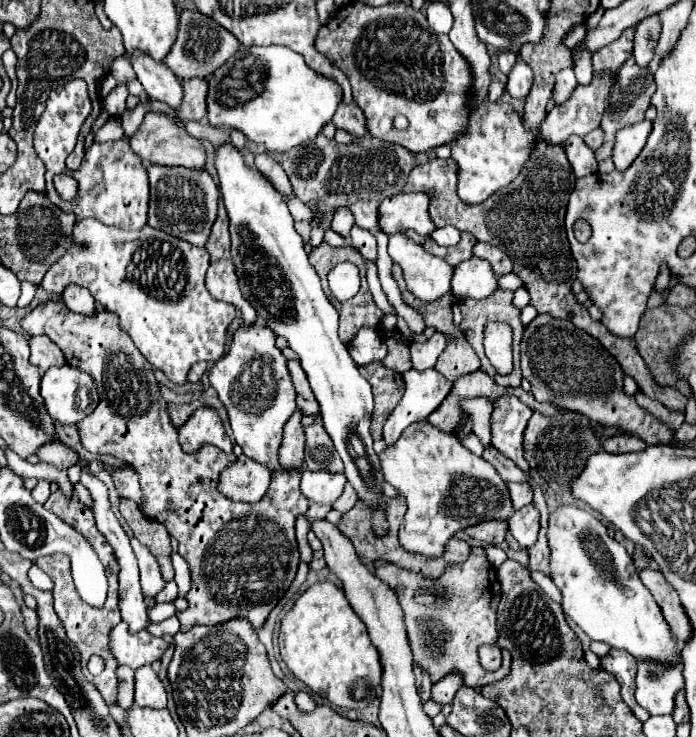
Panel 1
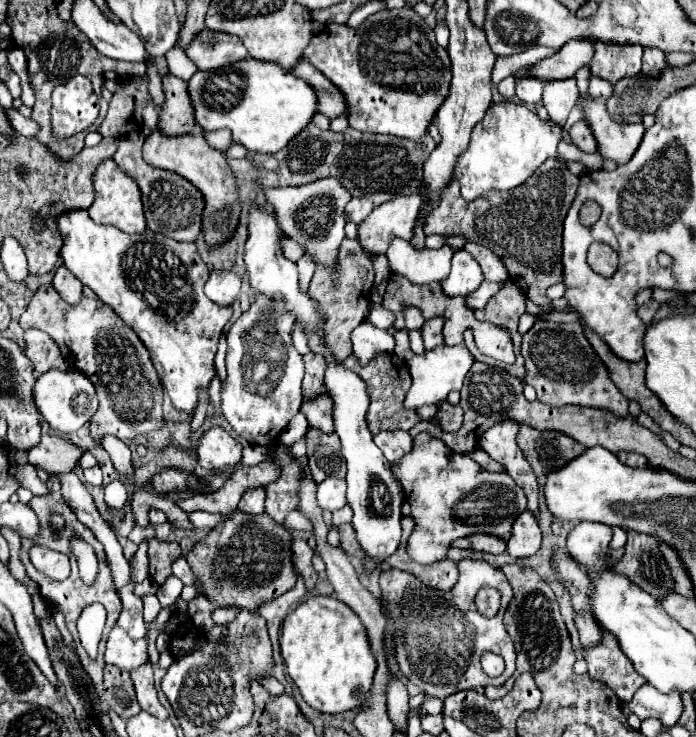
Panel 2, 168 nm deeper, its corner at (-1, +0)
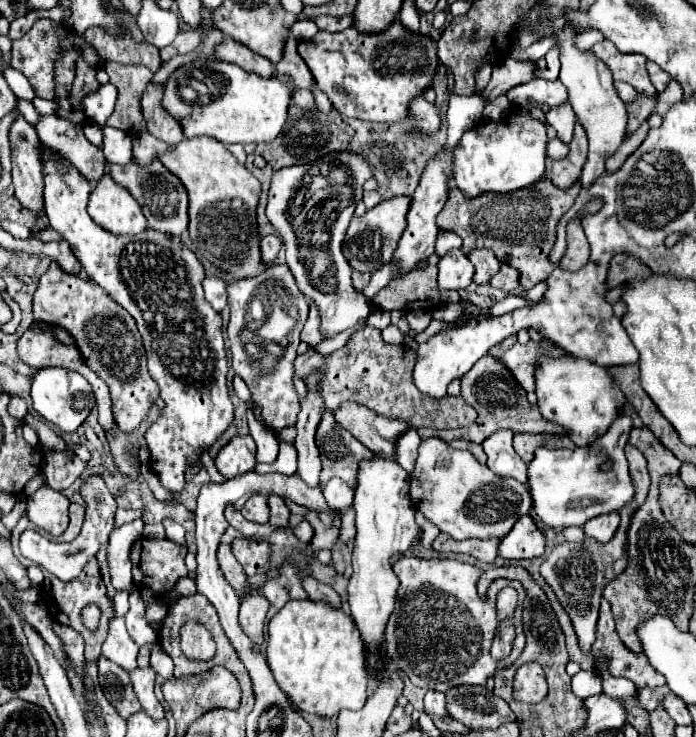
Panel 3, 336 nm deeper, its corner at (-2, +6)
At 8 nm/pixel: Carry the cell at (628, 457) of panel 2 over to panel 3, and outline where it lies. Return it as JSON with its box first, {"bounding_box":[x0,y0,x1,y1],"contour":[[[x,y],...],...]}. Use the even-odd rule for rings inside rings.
{"bounding_box":[539,444,649,656],"contour":[[[627,444],[625,446],[625,456],[629,462],[629,474],[633,478],[635,484],[635,496],[633,500],[619,512],[621,514],[621,524],[613,536],[613,540],[609,540],[607,544],[589,544],[589,536],[585,536],[583,542],[563,542],[559,546],[553,548],[553,552],[545,558],[545,562],[541,564],[539,572],[543,576],[543,580],[553,588],[559,604],[565,608],[565,612],[569,614],[577,640],[579,640],[579,648],[585,656],[591,656],[591,648],[595,642],[595,628],[597,628],[597,618],[599,618],[599,606],[601,606],[601,598],[603,598],[603,588],[617,578],[619,574],[623,574],[623,570],[627,568],[627,528],[631,522],[631,516],[635,514],[635,510],[645,502],[647,494],[649,494],[649,472],[645,466],[645,456],[635,450],[635,446]]]}

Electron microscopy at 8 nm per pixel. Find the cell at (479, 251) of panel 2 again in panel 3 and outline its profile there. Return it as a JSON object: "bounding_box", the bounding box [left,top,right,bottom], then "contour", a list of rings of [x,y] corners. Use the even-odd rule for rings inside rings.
{"bounding_box":[469,250,501,284],"contour":[[[473,250],[473,254],[469,254],[469,260],[475,266],[475,276],[473,276],[475,284],[487,284],[501,266],[493,250]]]}

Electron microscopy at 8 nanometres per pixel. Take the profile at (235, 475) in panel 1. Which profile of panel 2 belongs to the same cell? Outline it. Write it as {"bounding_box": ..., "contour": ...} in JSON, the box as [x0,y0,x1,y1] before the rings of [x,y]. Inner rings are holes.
{"bounding_box":[238,488,266,514],"contour":[[[248,488],[242,494],[238,508],[248,514],[260,514],[260,512],[264,512],[264,496],[266,496],[264,488]]]}

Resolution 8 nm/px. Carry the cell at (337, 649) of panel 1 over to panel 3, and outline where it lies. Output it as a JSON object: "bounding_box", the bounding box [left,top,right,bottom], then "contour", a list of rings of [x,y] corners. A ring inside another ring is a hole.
{"bounding_box":[265,600,369,718],"contour":[[[313,600],[287,602],[269,622],[269,640],[265,656],[279,688],[303,712],[331,718],[333,714],[339,714],[343,708],[361,710],[367,700],[369,672],[365,648],[357,634],[357,626],[351,622],[351,616],[343,614],[343,610],[333,610],[331,606],[323,606],[323,602]]]}

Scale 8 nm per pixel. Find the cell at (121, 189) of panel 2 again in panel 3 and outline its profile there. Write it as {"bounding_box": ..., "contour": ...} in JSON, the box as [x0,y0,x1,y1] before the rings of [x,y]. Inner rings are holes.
{"bounding_box":[89,174,147,234],"contour":[[[109,174],[93,188],[93,204],[89,216],[95,224],[111,234],[139,234],[147,228],[147,220],[135,198],[117,186]]]}

